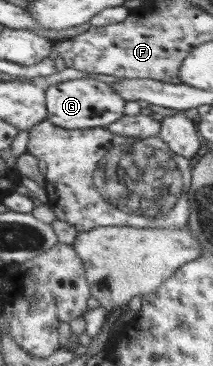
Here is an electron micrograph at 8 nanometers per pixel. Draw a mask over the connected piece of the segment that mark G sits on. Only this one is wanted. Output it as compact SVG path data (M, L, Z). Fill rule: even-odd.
M82 78L80 80L68 80L60 82L56 86L50 86L45 92L47 118L45 119L54 127L65 130L85 130L88 128L107 128L124 115L125 102L115 94L111 85Z

